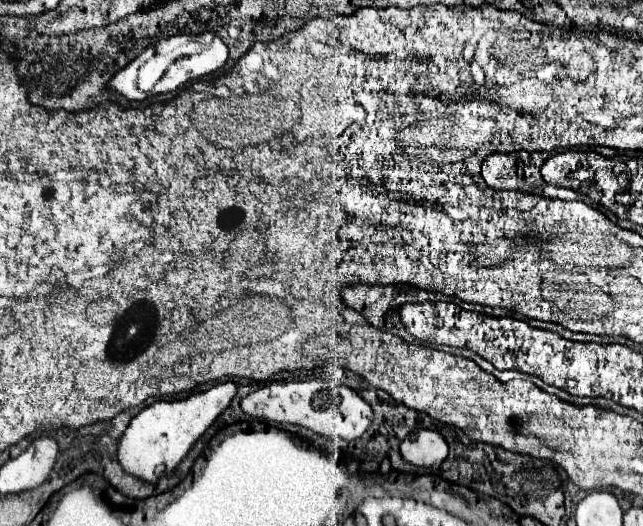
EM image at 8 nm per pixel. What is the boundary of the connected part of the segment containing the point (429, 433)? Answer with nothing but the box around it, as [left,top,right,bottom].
[400,429,448,467]

